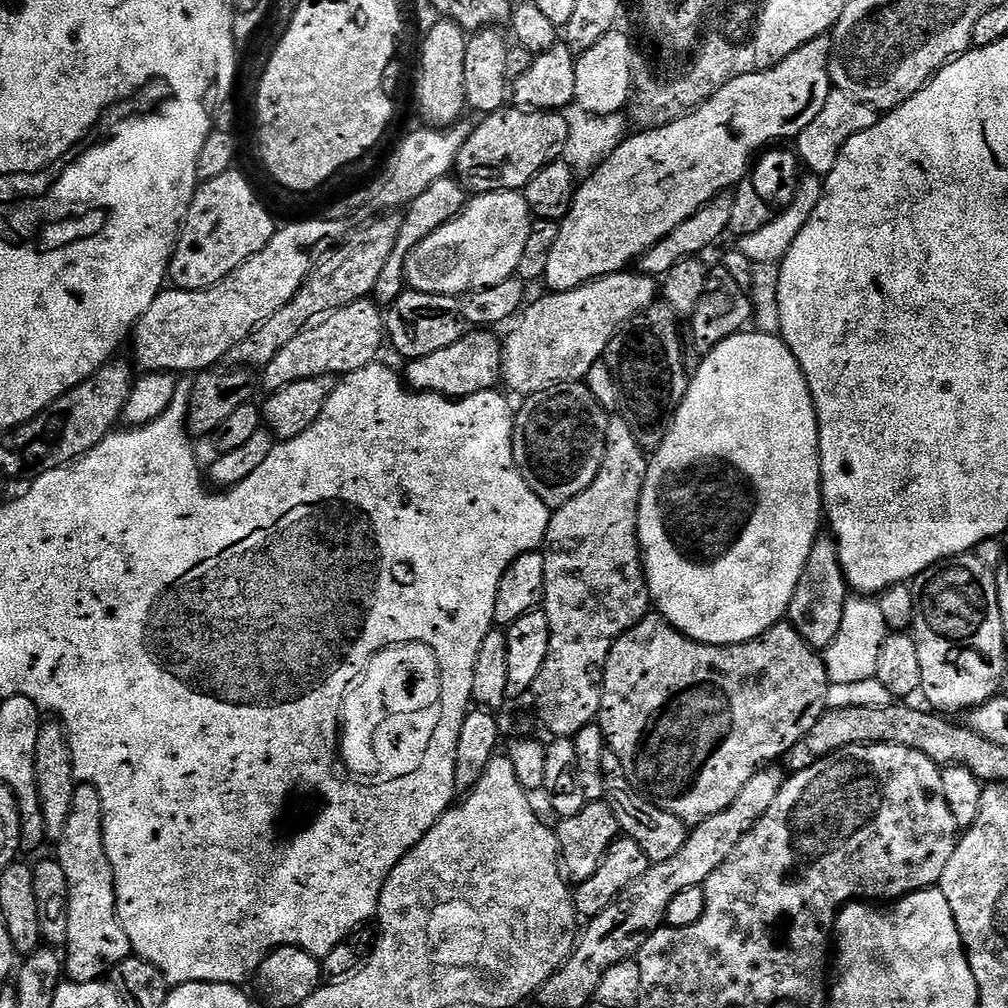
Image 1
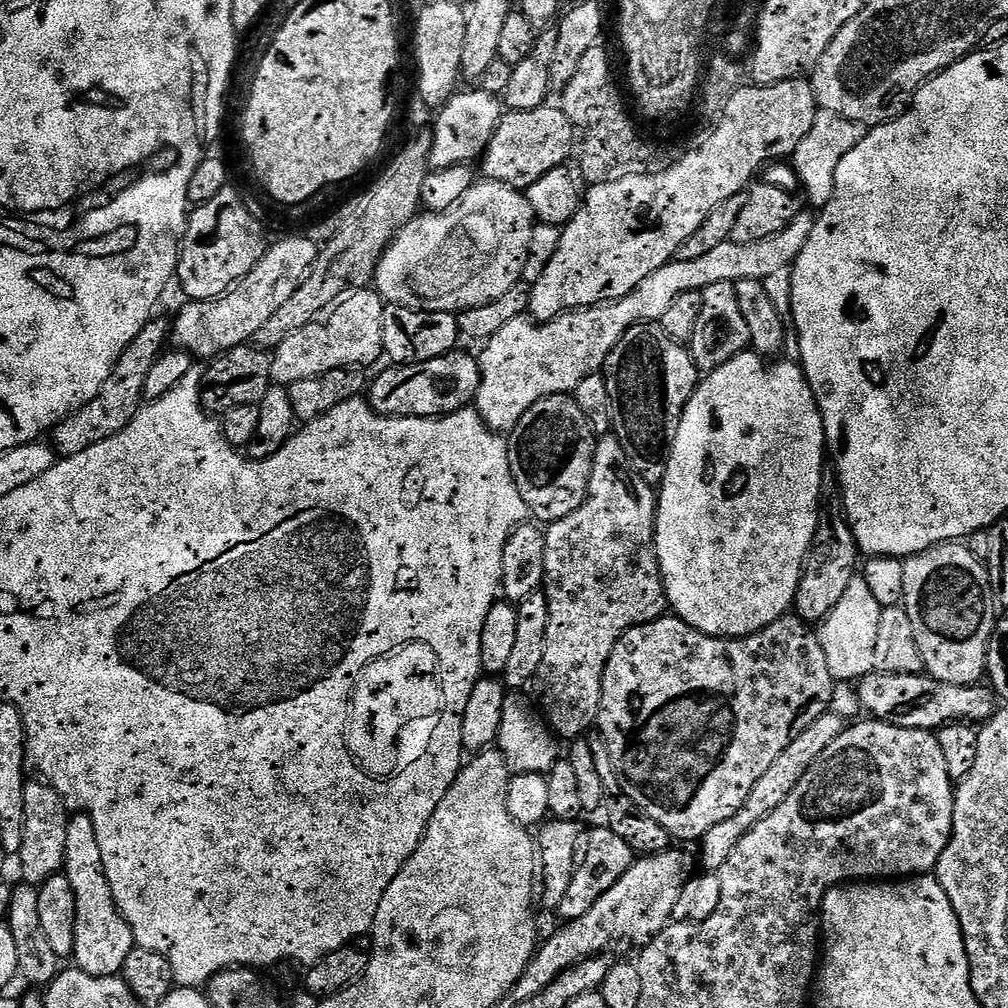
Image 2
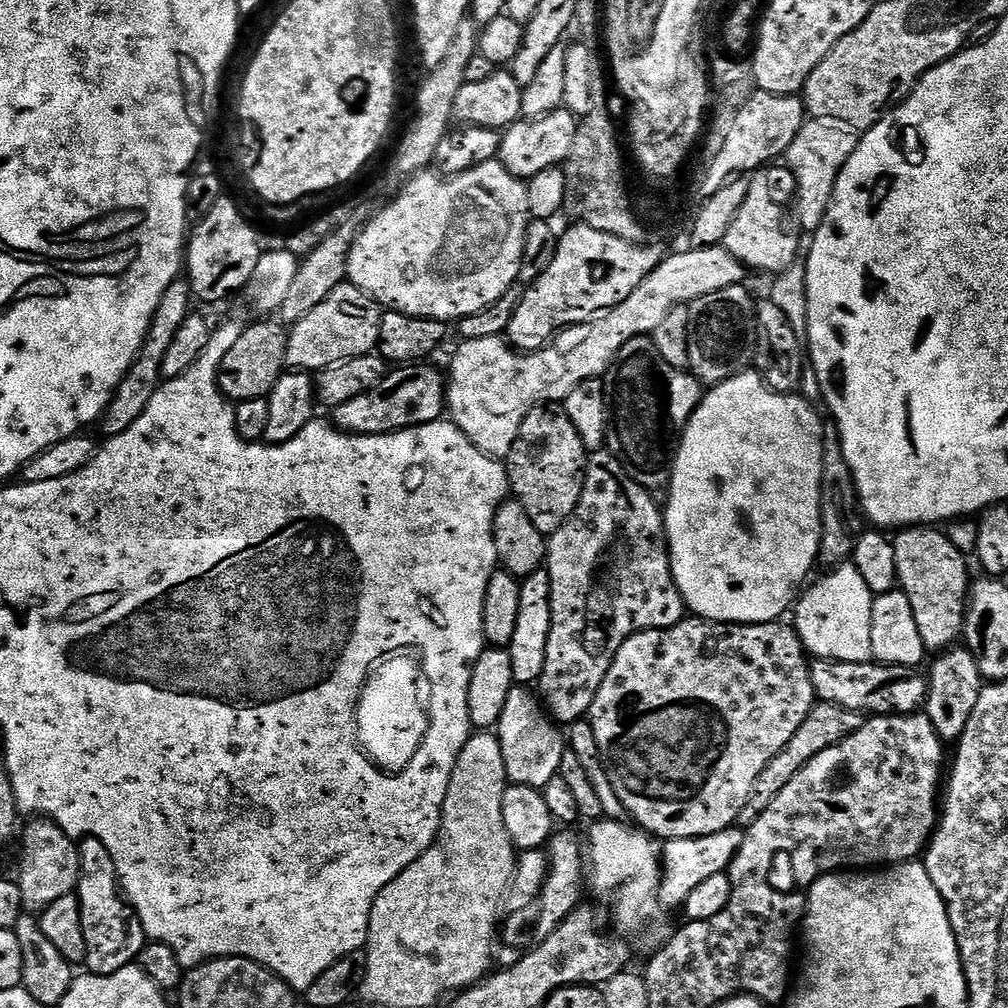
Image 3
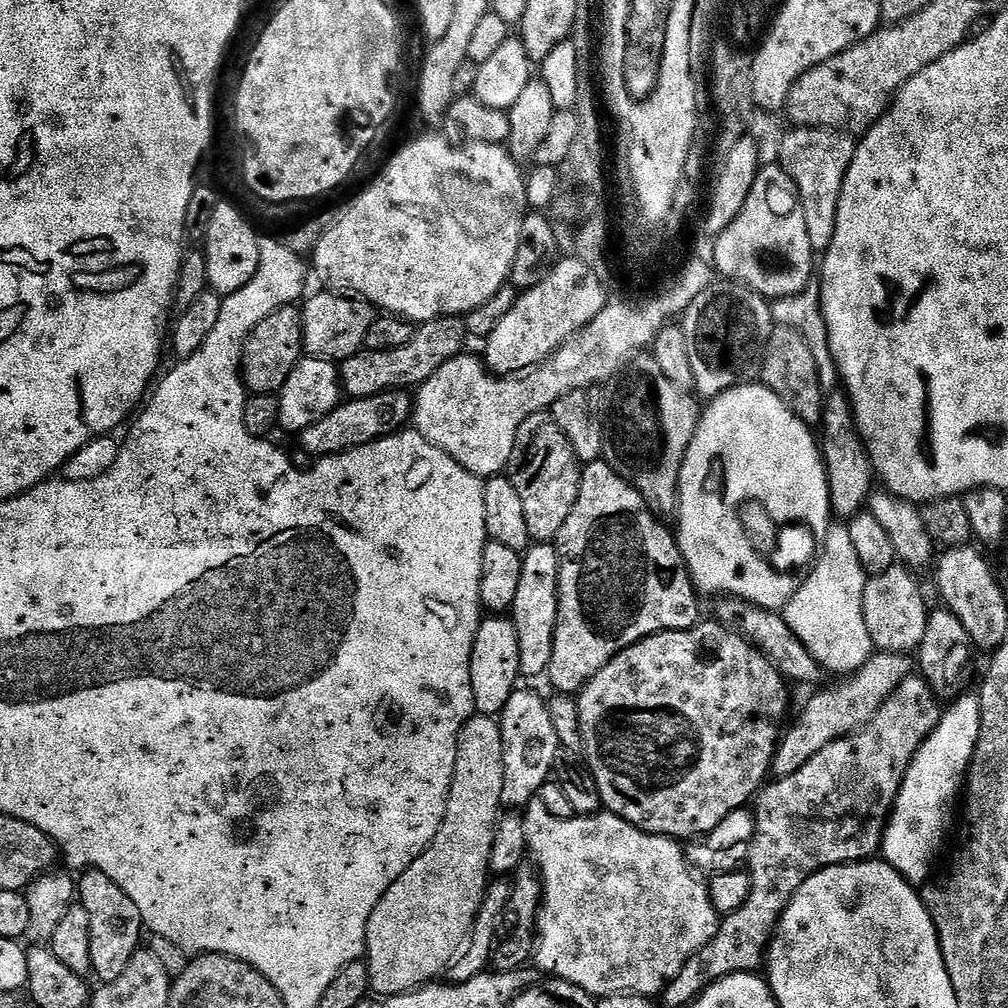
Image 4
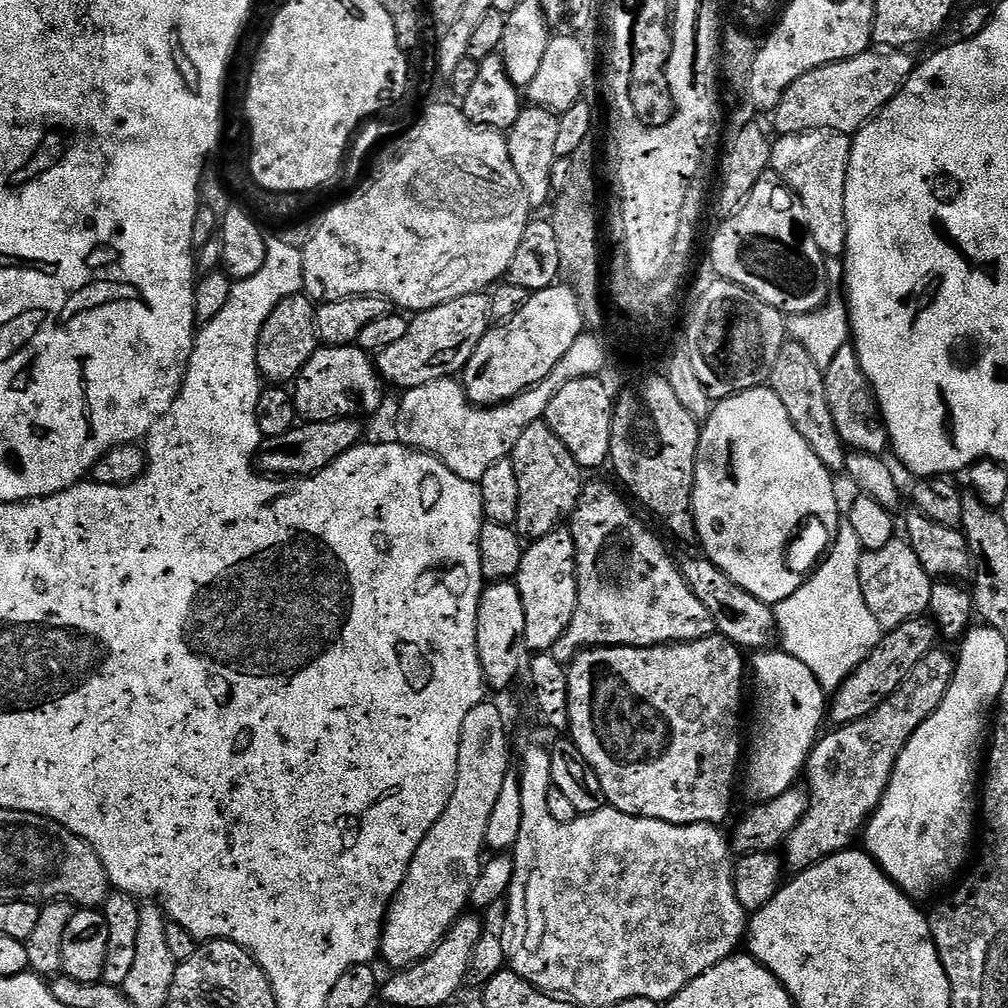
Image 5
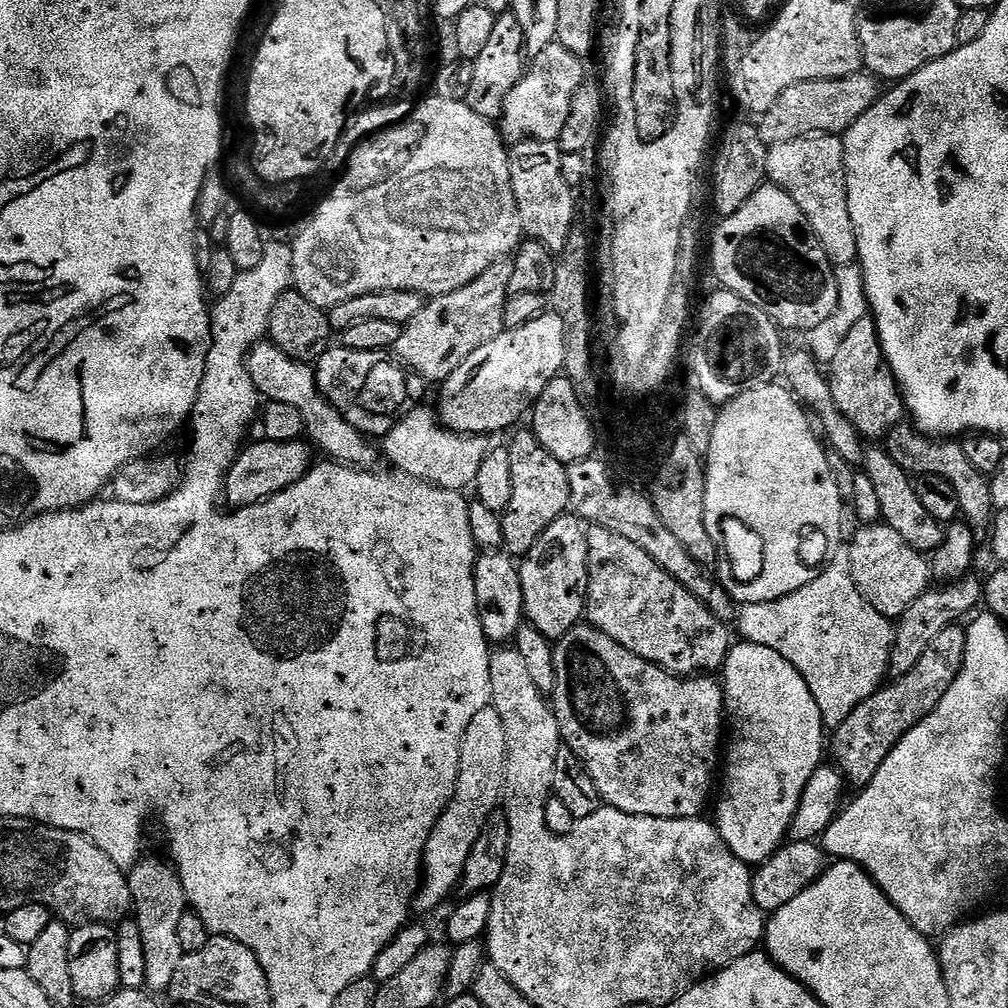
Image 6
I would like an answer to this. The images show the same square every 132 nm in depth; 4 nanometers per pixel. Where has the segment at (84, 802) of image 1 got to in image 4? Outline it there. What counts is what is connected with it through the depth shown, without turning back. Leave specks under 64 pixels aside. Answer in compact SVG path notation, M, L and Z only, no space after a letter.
M95 870L83 873L78 880L78 903L90 914L90 962L97 981L110 982L126 970L130 958L141 947L140 932L145 931L138 906L106 874Z

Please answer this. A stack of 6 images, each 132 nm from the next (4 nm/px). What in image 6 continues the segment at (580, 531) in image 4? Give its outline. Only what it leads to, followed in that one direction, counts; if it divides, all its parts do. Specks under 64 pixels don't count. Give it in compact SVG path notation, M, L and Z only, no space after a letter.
M599 526L587 529L588 537L588 603L586 605L586 620L593 628L602 630L614 642L626 646L638 658L646 658L650 663L665 668L676 676L695 676L697 674L712 674L723 669L728 649L732 647L733 637L728 637L729 625L720 620L690 590L686 590L642 546L634 546L622 538L614 530L606 530Z

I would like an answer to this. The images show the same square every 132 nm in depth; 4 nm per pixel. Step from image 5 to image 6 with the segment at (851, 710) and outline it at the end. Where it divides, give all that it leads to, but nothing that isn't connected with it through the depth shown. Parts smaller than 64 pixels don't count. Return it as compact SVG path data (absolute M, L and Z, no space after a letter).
M969 574L963 580L944 582L939 586L929 587L928 591L923 592L917 600L910 602L908 609L894 624L892 653L888 663L888 671L893 677L910 674L910 670L914 670L922 654L926 654L926 649L934 643L934 638L938 638L938 634L942 634L942 630L959 625L965 617L975 613L981 607L984 586L979 579L976 581L974 576Z

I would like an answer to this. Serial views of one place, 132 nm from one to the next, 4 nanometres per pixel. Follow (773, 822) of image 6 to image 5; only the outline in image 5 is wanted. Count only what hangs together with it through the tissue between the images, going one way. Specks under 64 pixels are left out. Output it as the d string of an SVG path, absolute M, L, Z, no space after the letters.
M760 650L753 656L750 676L756 679L756 717L752 720L752 741L746 744L742 788L744 784L752 802L763 802L777 800L797 787L796 779L807 769L808 755L821 735L820 723L826 720L826 693L810 669L790 653Z

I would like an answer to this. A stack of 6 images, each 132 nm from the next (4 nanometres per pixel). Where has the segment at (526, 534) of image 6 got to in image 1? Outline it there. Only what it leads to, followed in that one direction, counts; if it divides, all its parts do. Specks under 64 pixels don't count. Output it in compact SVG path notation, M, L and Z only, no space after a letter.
M584 382L556 384L553 388L535 392L521 404L524 405L518 408L512 422L514 462L522 478L526 478L530 490L534 490L534 494L538 494L538 498L542 498L545 504L559 506L570 502L578 494L582 494L582 490L586 490L590 482L594 482L602 466L602 458L606 450L606 426L610 419L609 413L605 412L598 398L590 394L587 383Z

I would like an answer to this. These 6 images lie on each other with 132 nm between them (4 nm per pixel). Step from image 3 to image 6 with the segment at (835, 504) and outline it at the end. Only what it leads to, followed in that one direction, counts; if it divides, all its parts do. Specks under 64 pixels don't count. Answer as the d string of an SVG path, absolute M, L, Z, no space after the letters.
M871 315L864 316L848 331L834 362L827 365L826 375L838 410L850 418L854 430L858 430L865 441L883 441L889 433L901 427L903 420L900 419L906 416L904 396L888 359L884 357L878 326Z

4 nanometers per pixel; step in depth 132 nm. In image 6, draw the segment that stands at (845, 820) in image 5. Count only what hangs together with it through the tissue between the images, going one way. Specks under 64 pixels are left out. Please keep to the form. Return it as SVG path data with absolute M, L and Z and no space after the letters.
M953 626L942 630L934 643L922 654L920 661L910 670L910 674L902 674L891 682L885 683L866 702L862 702L838 726L830 736L830 752L836 755L835 763L841 772L846 774L846 780L853 789L859 790L867 786L878 774L878 766L890 758L894 746L902 742L902 738L922 718L926 718L942 702L946 690L950 690L954 678L958 678L958 670L962 670L962 662L966 654L966 631L963 627Z

